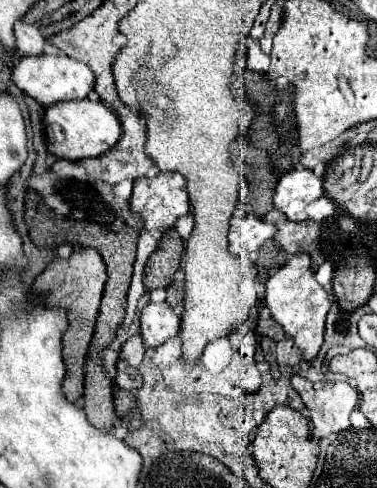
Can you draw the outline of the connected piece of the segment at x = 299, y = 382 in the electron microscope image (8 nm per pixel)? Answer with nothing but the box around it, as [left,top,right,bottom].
[292,375,358,439]

